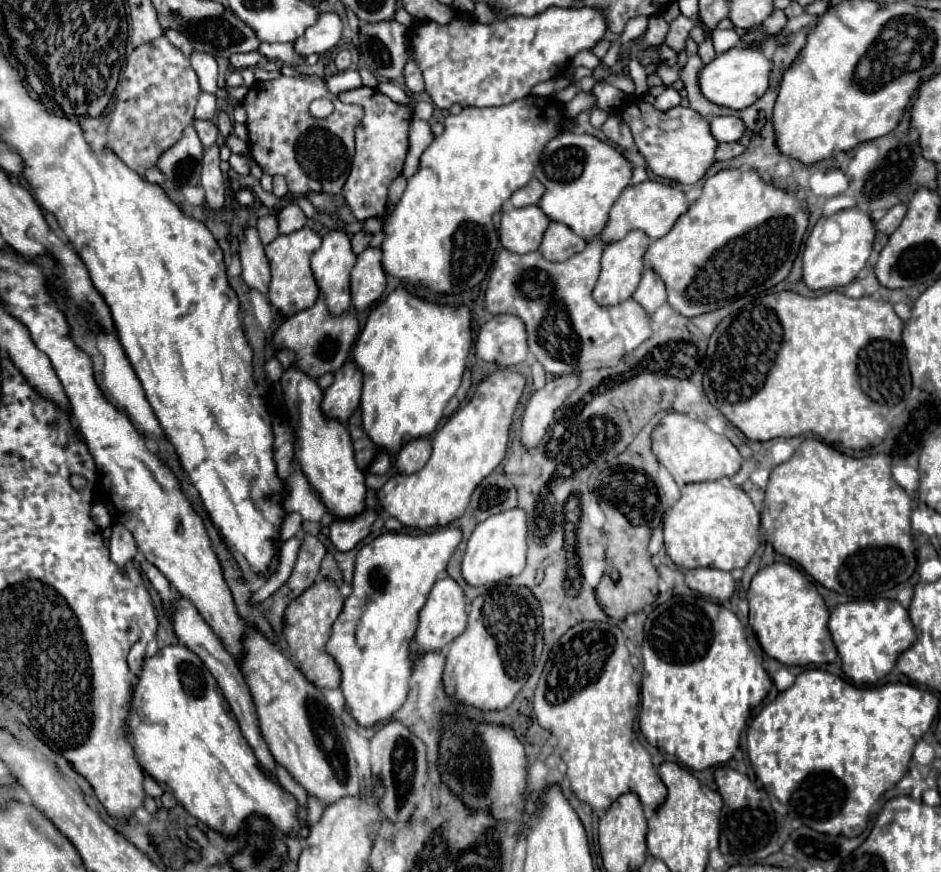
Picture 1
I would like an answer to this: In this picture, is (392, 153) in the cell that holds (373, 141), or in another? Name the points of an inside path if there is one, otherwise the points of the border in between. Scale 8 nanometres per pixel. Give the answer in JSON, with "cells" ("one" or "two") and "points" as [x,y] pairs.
{"cells":"one","points":[[391,150]]}

